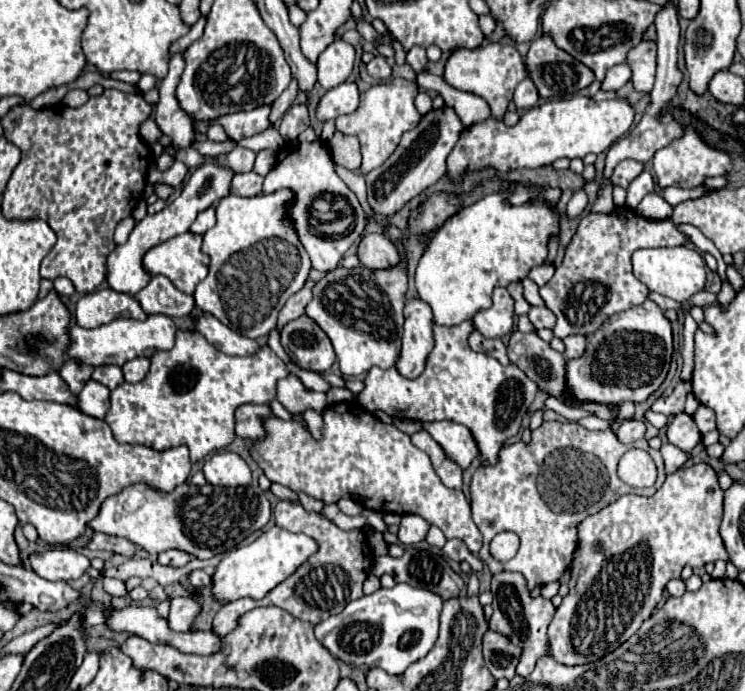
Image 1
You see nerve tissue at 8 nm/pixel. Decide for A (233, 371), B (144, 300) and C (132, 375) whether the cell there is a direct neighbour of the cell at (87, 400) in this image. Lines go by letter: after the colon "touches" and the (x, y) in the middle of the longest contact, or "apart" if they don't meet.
A: touches (109, 404)
B: apart
C: apart

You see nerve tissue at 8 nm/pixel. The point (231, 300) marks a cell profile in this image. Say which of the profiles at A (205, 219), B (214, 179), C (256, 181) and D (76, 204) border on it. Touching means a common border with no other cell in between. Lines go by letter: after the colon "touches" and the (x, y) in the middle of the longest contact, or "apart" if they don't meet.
A: touches (215, 220)
B: touches (222, 198)
C: touches (245, 196)
D: apart

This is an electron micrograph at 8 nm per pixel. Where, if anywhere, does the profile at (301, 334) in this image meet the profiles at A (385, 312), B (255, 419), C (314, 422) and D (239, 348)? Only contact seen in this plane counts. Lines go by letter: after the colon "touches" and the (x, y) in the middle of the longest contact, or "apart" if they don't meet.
A: touches (325, 333)
B: apart
C: apart
D: apart

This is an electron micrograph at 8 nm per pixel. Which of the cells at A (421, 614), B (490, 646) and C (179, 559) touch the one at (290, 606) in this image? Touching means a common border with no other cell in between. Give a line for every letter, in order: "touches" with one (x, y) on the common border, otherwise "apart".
A: touches (340, 611)
B: apart
C: apart

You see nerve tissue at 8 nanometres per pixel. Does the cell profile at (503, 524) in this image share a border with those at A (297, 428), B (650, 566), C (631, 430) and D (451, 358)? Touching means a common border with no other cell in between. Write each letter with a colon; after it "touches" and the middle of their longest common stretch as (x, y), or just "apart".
A: touches (475, 524)
B: touches (606, 506)
C: touches (626, 443)
D: touches (497, 457)

